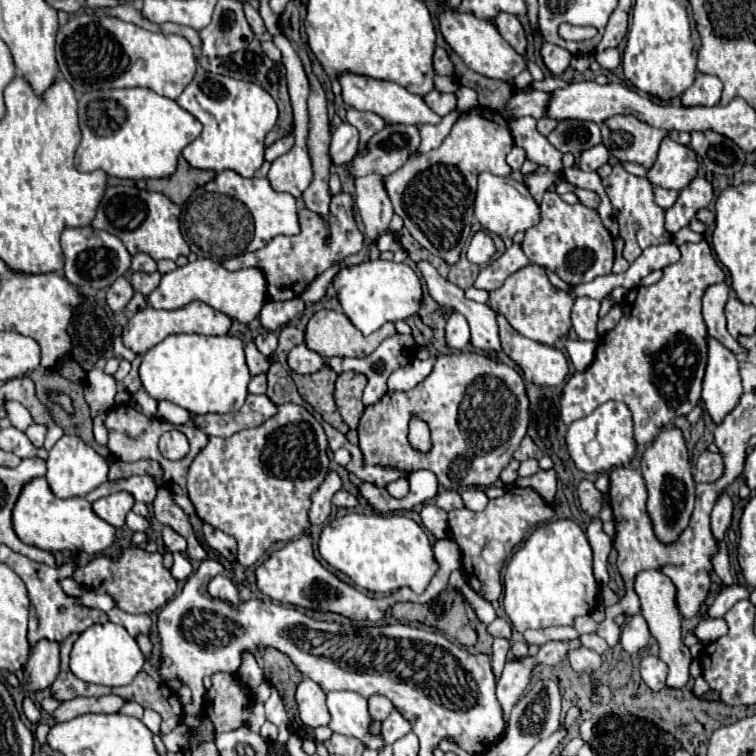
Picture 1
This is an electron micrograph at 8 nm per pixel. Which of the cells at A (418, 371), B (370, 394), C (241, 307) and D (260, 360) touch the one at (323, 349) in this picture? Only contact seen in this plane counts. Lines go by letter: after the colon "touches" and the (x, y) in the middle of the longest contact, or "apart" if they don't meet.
A: apart
B: touches (362, 356)
C: apart
D: apart

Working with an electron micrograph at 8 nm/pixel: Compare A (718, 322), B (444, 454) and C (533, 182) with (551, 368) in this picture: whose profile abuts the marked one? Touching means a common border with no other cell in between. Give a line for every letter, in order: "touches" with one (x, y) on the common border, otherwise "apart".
A: apart
B: touches (519, 371)
C: apart

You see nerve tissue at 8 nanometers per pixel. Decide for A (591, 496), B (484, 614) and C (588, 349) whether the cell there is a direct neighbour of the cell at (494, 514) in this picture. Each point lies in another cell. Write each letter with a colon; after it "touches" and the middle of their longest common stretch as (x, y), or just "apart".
A: apart
B: touches (477, 592)
C: apart

